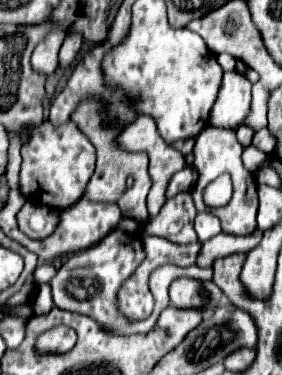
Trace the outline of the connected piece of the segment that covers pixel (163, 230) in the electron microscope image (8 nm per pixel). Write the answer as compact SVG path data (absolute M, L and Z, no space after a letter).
M181 192L173 198L169 198L159 212L159 216L151 218L143 226L143 234L159 234L171 242L177 244L189 244L197 242L197 234L193 230L193 218L195 218L195 206L189 198L189 192Z

